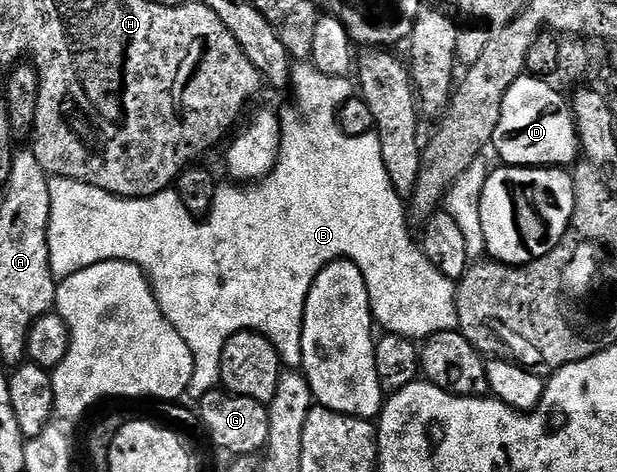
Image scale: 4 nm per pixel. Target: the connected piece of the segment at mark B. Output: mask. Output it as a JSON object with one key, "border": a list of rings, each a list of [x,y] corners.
{"border":[[[299,60],[292,65],[291,81],[289,83],[289,94],[295,97],[295,107],[281,114],[279,123],[279,158],[275,161],[269,173],[263,178],[250,184],[230,184],[231,186],[220,185],[215,191],[210,210],[207,211],[202,220],[197,220],[196,215],[191,214],[181,204],[181,200],[175,195],[174,189],[168,188],[155,194],[152,198],[119,198],[116,194],[105,192],[96,186],[90,186],[84,182],[74,182],[68,178],[51,178],[49,184],[49,204],[51,215],[49,216],[49,228],[47,229],[47,240],[49,242],[49,264],[53,276],[57,280],[68,278],[73,272],[89,268],[98,262],[132,262],[140,266],[147,275],[155,291],[155,299],[159,302],[161,312],[166,316],[167,322],[173,324],[173,328],[189,344],[189,352],[193,352],[193,380],[189,391],[192,399],[204,398],[210,390],[220,385],[219,361],[223,346],[233,335],[242,330],[256,330],[263,334],[277,348],[280,363],[287,368],[299,368],[302,364],[302,320],[305,312],[306,297],[309,294],[310,286],[314,278],[326,265],[339,259],[352,261],[364,274],[365,284],[368,285],[369,300],[371,301],[371,315],[374,321],[386,333],[399,334],[403,338],[412,340],[426,340],[437,332],[446,330],[459,330],[459,317],[457,316],[457,304],[455,296],[457,286],[452,279],[447,278],[427,259],[421,249],[420,243],[411,239],[407,231],[409,214],[405,209],[404,199],[393,188],[389,180],[389,172],[385,172],[385,160],[381,160],[381,144],[375,133],[365,136],[350,138],[339,130],[339,109],[345,104],[345,100],[352,98],[351,90],[347,90],[348,79],[325,75],[319,72],[315,66],[307,60]]]}

